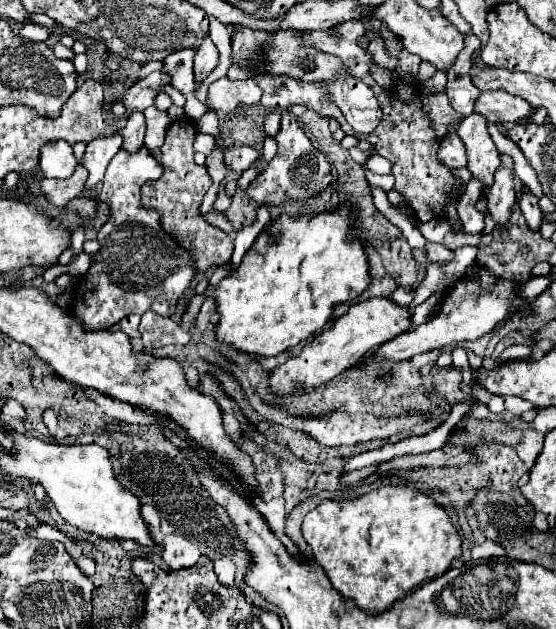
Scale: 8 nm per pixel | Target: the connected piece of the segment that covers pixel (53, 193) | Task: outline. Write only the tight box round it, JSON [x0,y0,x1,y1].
[39,167,87,207]

